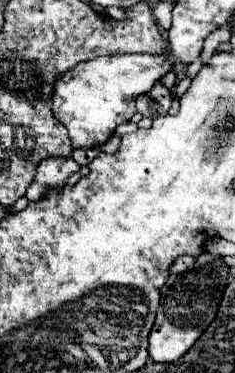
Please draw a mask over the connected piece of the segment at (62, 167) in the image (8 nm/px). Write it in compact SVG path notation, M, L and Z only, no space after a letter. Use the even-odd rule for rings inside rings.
M50 156L40 162L36 182L32 182L32 188L28 188L26 196L28 200L40 198L48 188L60 188L66 184L66 178L74 172L78 172L80 166L72 158L62 158L62 156Z

